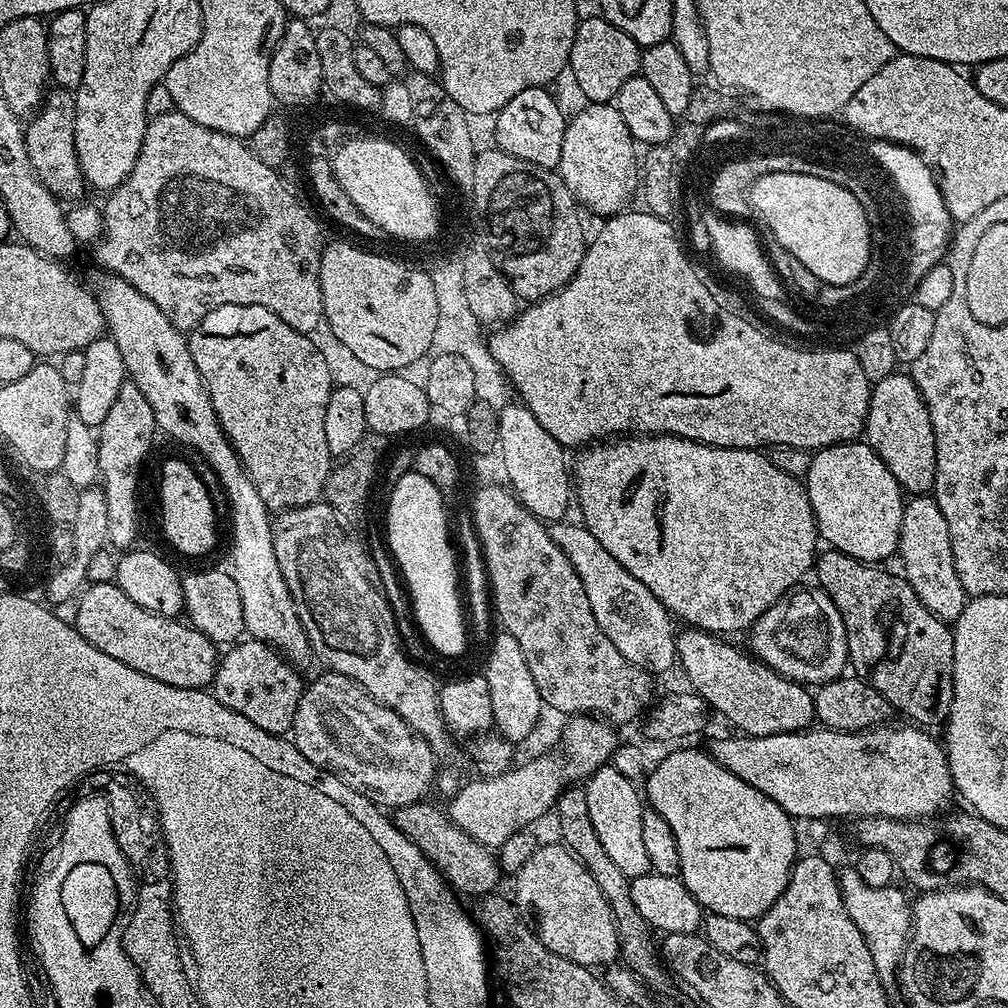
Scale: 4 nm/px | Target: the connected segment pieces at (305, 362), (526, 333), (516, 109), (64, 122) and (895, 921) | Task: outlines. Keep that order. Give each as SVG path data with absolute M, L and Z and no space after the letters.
M227 304L202 318L188 336L190 358L198 366L218 422L234 450L240 455L248 477L254 482L269 510L304 508L323 497L324 483L334 467L330 446L326 446L326 402L334 387L325 353L308 334L294 330L266 306Z
M615 216L605 219L602 234L598 234L598 239L593 244L585 247L582 262L566 287L545 296L543 300L529 303L525 307L528 309L524 308L511 323L497 327L487 337L489 354L493 356L496 366L508 377L511 387L516 387L517 394L521 396L517 397L530 410L530 414L538 418L538 426L542 426L546 434L553 436L568 450L580 450L585 446L607 441L617 434L628 433L681 436L684 440L709 444L715 448L764 450L781 444L819 450L835 444L848 444L863 433L872 397L872 384L863 373L855 351L824 348L821 352L811 352L808 348L795 348L792 344L783 344L782 341L767 336L762 329L751 324L751 319L736 320L736 316L720 312L720 308L716 308L720 302L717 293L704 292L704 288L700 288L700 280L696 280L696 276L692 276L692 268L684 264L684 256L681 256L680 248L677 247L677 240L667 226L650 218L617 216L620 221Z
M547 87L527 88L522 90L522 94L514 94L514 98L510 98L510 102L495 113L495 120L495 147L501 148L506 154L514 154L514 158L522 158L522 162L559 169L566 117L562 110L558 110L556 97Z
M52 90L45 95L38 111L27 121L24 128L26 150L30 154L36 177L57 198L80 196L84 188L86 189L86 177L80 166L74 140L75 117L76 101L73 93L68 90Z
M854 870L841 871L839 877L846 914L850 914L850 919L853 920L854 926L858 926L862 938L866 938L866 947L870 950L870 958L874 958L874 970L878 970L878 978L886 986L895 985L900 970L900 959L904 956L904 947L908 945L912 931L910 900L904 897L904 892L899 886L866 886L866 882L862 882L862 878L858 878Z

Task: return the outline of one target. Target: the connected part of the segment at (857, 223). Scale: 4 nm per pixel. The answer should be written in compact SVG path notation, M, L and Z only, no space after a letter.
M789 172L766 174L751 188L751 211L764 219L771 239L794 254L799 267L828 284L850 284L864 273L872 253L872 232L854 194L826 178Z

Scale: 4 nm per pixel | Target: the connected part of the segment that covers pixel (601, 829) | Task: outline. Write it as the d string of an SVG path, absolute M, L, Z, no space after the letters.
M611 766L599 768L586 781L584 793L586 806L590 809L590 822L594 822L594 831L606 849L606 855L612 859L618 870L626 874L629 880L644 876L652 871L650 858L642 846L642 814L646 810L637 785L630 778L618 774L618 770Z

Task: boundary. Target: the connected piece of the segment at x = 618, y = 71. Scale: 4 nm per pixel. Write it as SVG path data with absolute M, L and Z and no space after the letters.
M593 14L579 21L576 25L574 42L570 46L568 67L574 70L578 82L582 85L588 101L594 104L606 104L615 101L622 85L640 71L640 45L630 38L630 34L622 34L618 26L599 14Z

